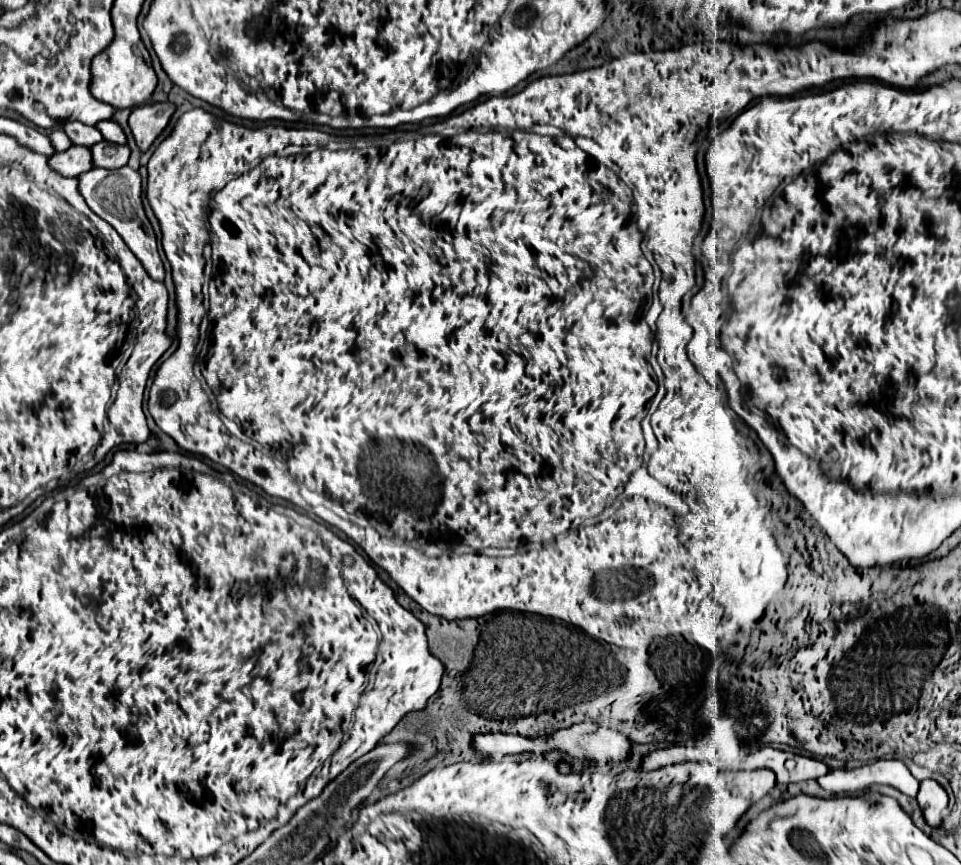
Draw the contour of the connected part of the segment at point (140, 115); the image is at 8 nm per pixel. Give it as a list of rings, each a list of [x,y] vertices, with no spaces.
[[[144,103],[132,109],[128,123],[140,151],[146,151],[156,141],[156,137],[166,129],[174,111],[176,107],[172,103]]]

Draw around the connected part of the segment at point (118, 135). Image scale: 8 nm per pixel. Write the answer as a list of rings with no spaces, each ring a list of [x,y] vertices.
[[[100,121],[96,125],[96,129],[102,133],[102,137],[110,143],[116,143],[116,145],[124,145],[126,143],[126,135],[122,131],[122,127],[116,123],[116,121]]]

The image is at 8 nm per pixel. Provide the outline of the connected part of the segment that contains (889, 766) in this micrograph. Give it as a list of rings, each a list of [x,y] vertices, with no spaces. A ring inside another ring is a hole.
[[[880,759],[856,769],[830,769],[826,775],[818,777],[818,783],[832,795],[854,795],[874,785],[890,785],[910,797],[916,797],[920,785],[900,759]]]

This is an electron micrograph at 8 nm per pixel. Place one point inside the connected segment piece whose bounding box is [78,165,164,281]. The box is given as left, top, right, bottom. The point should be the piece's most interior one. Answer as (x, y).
(116, 196)

